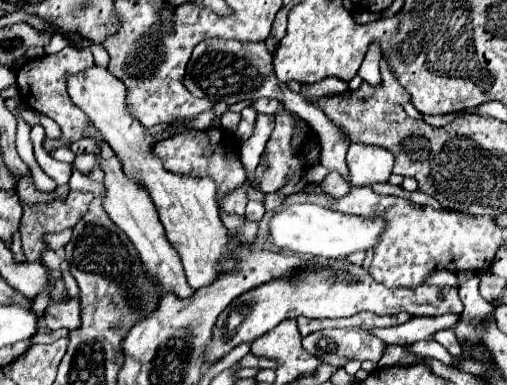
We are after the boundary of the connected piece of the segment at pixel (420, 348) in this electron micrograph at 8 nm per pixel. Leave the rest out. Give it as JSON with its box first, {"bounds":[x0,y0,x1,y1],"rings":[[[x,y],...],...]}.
{"bounds":[406,341,458,365],"rings":[[[418,341],[410,347],[406,347],[408,353],[418,355],[418,357],[434,357],[438,361],[442,361],[444,365],[454,365],[458,361],[458,357],[452,357],[440,343],[436,341]]]}

